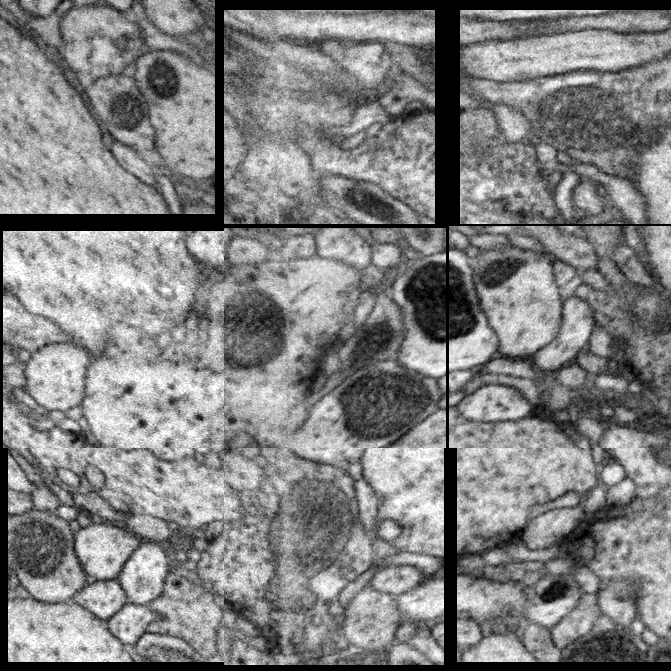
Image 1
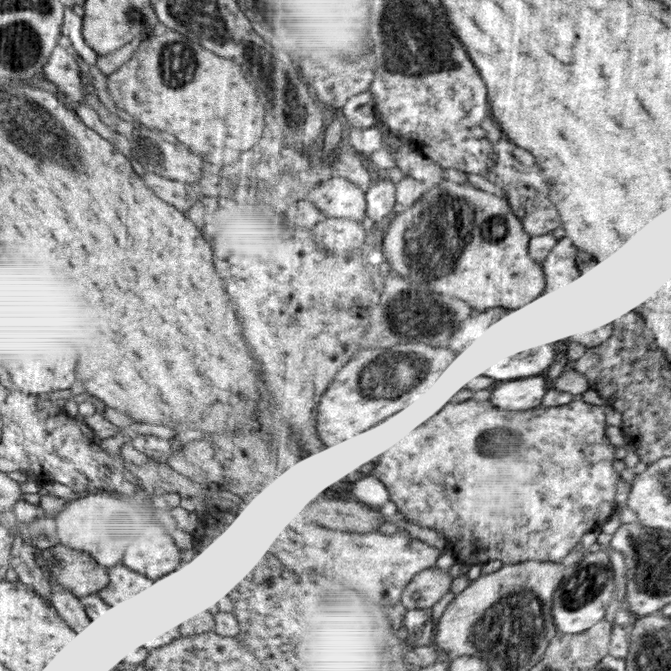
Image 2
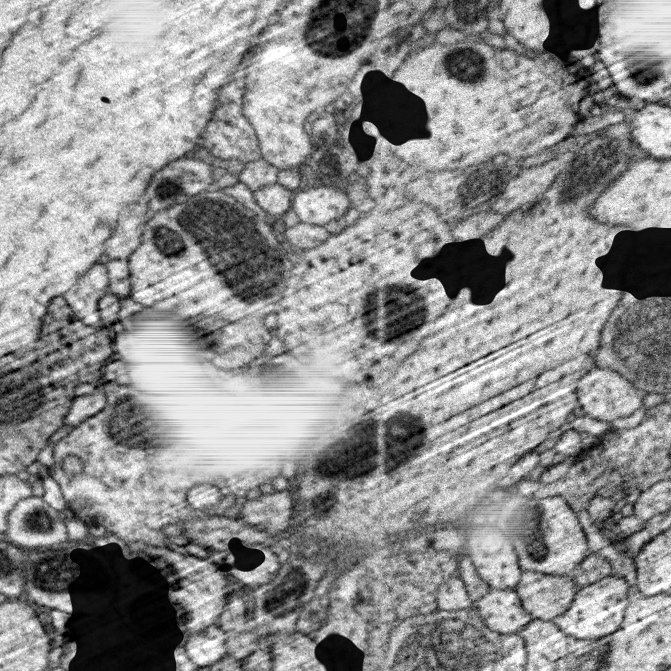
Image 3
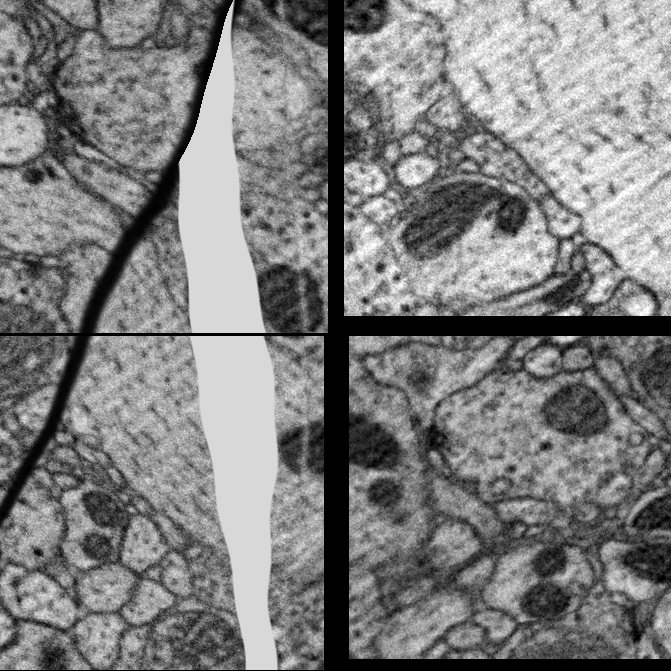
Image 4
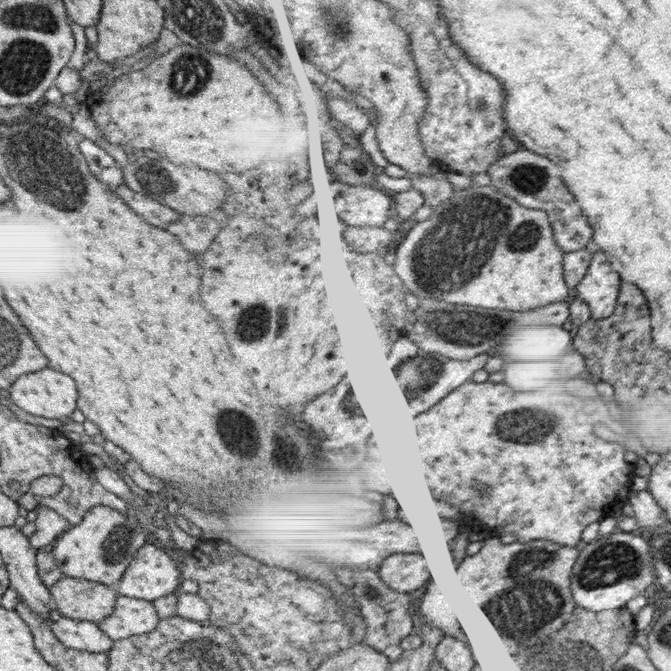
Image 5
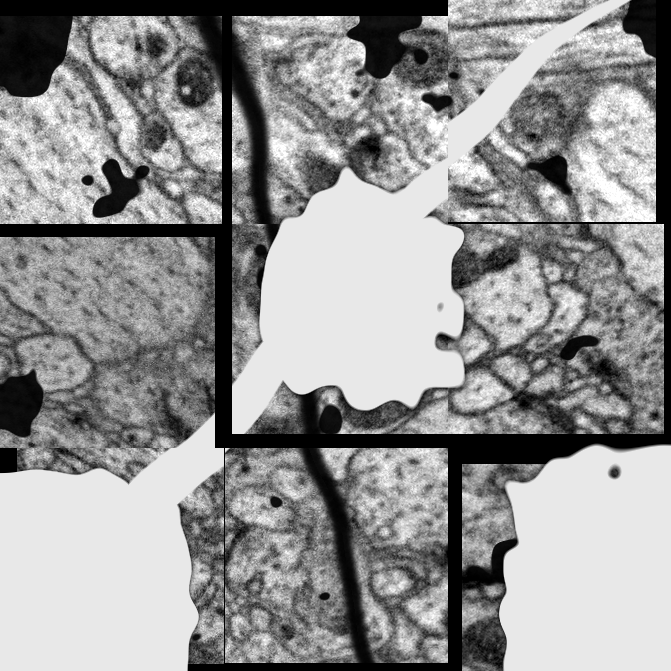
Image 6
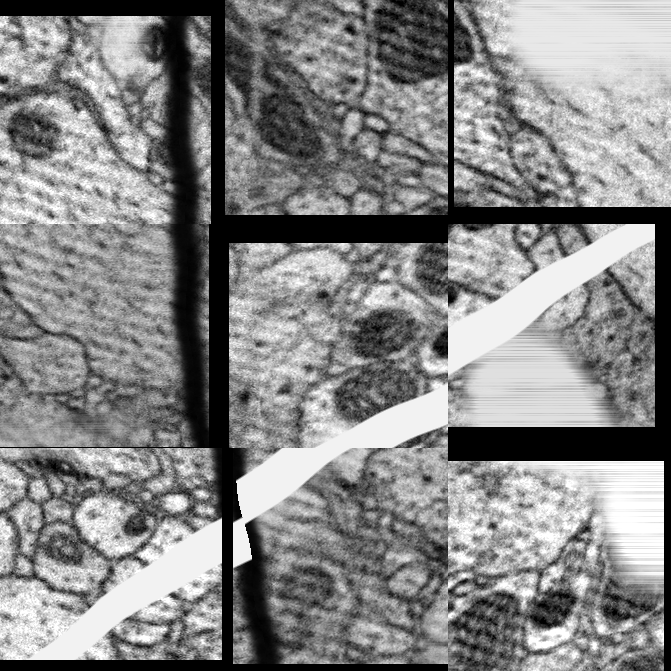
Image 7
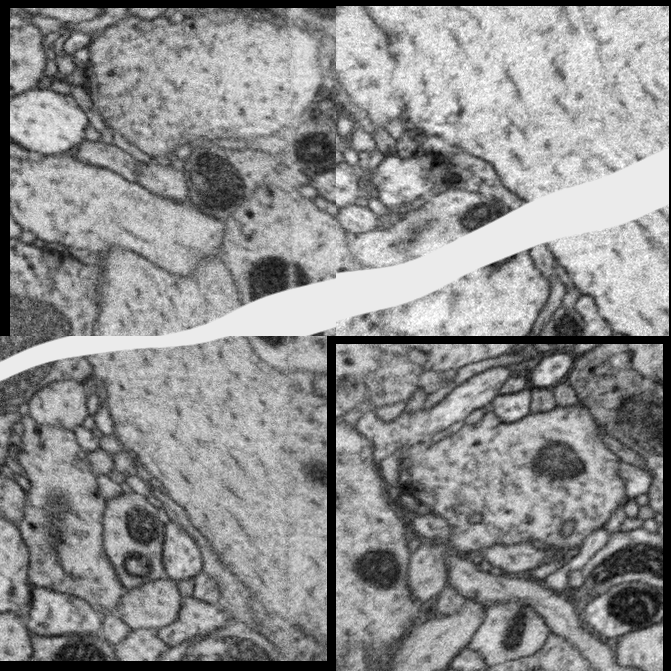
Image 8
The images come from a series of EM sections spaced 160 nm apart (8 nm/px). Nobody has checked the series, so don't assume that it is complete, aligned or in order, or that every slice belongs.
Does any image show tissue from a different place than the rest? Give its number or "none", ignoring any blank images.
none

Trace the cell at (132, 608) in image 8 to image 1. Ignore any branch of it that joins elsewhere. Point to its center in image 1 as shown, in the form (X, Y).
(38, 547)

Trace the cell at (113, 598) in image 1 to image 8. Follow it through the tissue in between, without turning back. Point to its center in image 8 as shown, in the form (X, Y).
(194, 619)

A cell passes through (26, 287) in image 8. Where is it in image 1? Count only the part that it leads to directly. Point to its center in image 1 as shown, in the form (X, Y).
(10, 322)

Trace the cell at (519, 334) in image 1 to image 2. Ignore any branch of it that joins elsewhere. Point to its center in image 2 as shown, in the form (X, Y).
(461, 241)

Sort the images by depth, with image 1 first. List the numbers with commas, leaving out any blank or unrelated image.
1, 6, 7, 2, 5, 3, 4, 8

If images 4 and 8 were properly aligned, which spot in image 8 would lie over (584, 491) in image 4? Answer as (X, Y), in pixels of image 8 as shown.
(550, 535)

